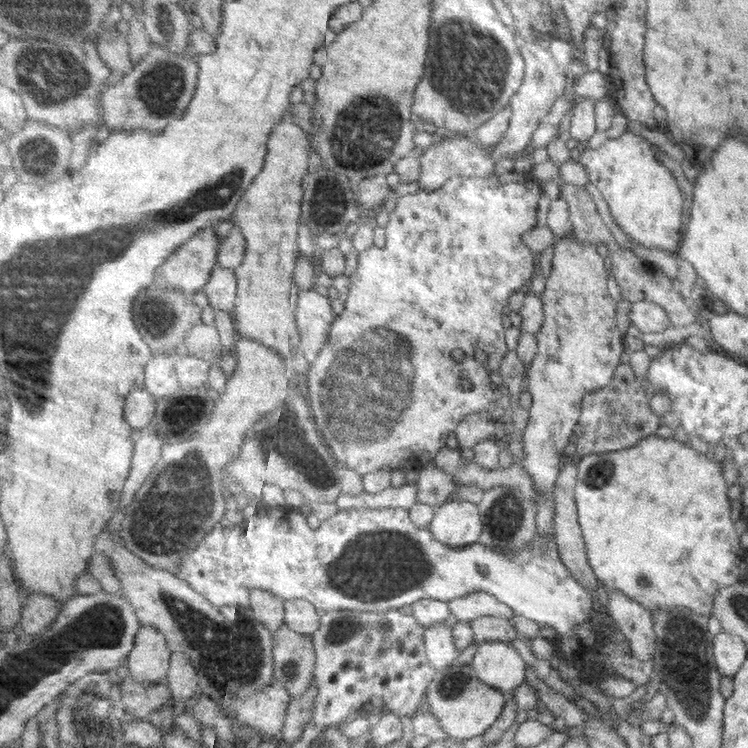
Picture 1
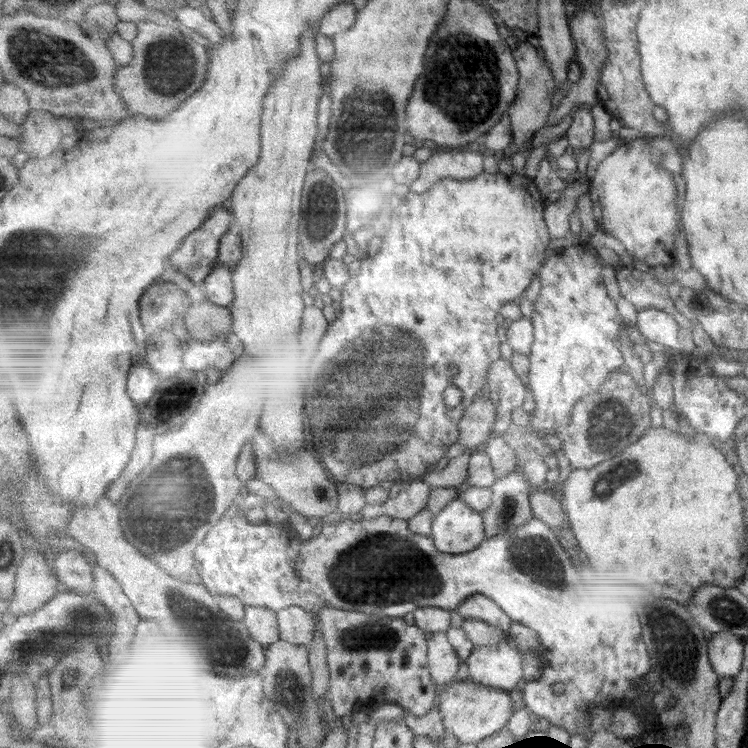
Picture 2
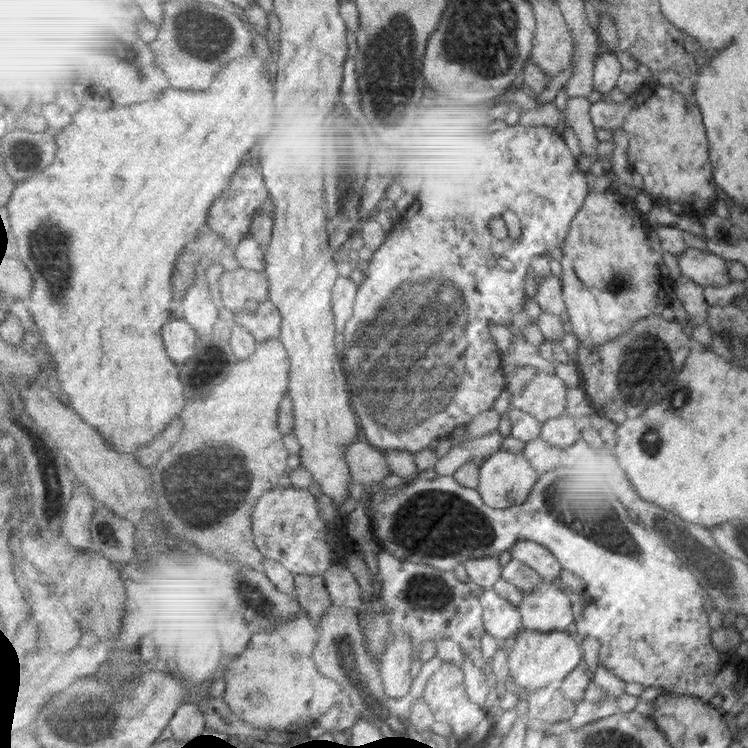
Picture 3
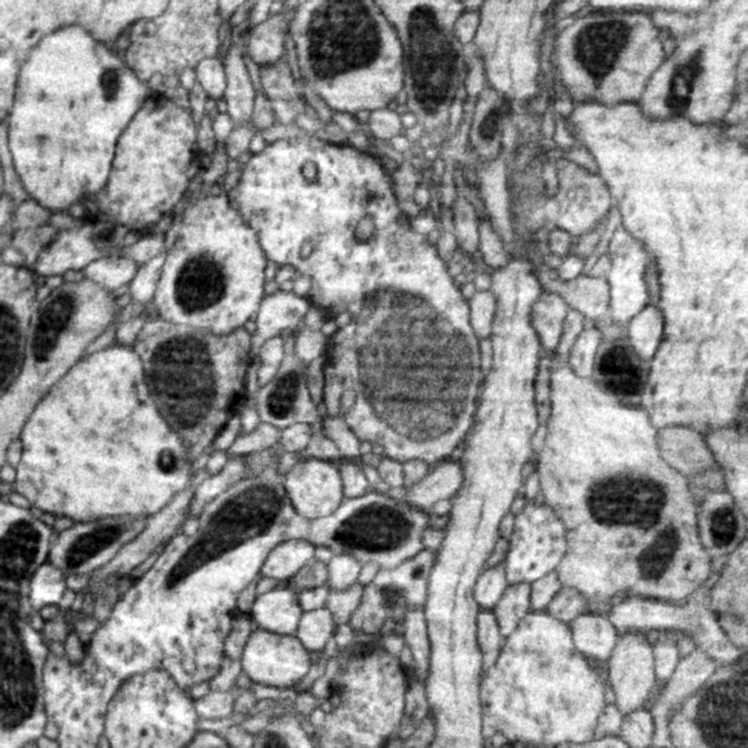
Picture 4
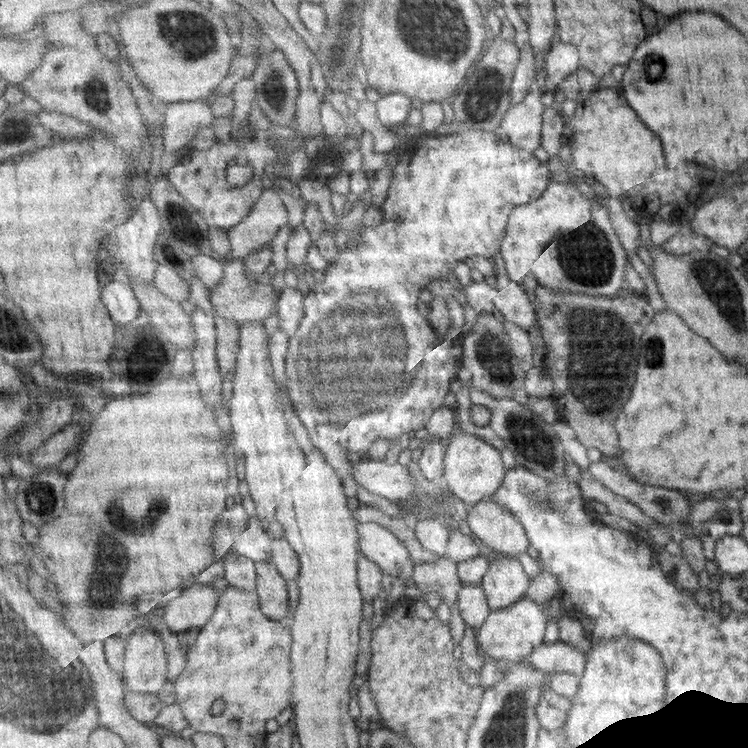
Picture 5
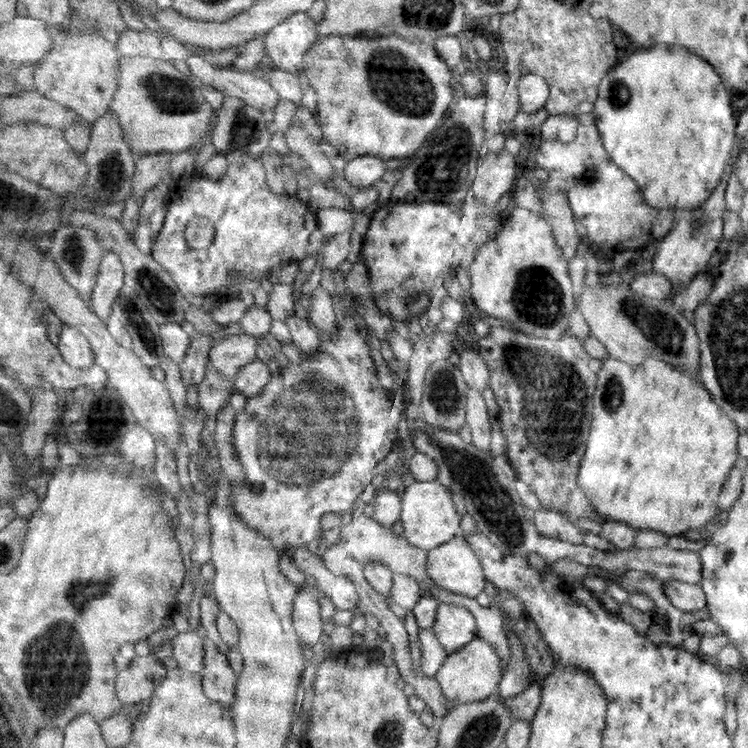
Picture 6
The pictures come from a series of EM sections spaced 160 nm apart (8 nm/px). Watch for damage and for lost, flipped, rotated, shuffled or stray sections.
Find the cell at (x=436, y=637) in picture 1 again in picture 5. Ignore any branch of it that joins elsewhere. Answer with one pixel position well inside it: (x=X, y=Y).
(x=473, y=603)

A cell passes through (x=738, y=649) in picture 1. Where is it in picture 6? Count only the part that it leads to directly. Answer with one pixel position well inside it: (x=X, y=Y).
(x=689, y=598)

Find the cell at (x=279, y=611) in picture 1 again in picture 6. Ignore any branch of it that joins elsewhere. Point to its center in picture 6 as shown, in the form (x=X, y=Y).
(x=220, y=682)

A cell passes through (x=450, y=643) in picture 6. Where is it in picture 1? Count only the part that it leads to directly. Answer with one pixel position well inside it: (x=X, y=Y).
(x=499, y=665)

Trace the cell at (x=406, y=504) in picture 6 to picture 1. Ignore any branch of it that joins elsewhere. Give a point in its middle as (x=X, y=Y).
(x=459, y=523)

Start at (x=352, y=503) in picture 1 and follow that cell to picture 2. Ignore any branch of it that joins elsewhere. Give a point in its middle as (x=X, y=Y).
(x=409, y=503)

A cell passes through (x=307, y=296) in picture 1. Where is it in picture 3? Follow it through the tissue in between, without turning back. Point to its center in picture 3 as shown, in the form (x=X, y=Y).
(x=345, y=291)

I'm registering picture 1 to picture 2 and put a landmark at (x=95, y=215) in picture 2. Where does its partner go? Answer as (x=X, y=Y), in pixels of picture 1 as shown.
(x=93, y=225)

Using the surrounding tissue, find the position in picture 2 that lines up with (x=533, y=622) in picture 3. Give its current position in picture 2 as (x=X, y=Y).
(x=480, y=669)

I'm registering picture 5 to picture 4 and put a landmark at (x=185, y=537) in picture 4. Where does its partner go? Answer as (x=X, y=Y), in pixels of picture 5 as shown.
(x=599, y=518)

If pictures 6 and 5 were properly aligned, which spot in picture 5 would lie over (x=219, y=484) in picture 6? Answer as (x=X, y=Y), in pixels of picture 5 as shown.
(x=257, y=422)

